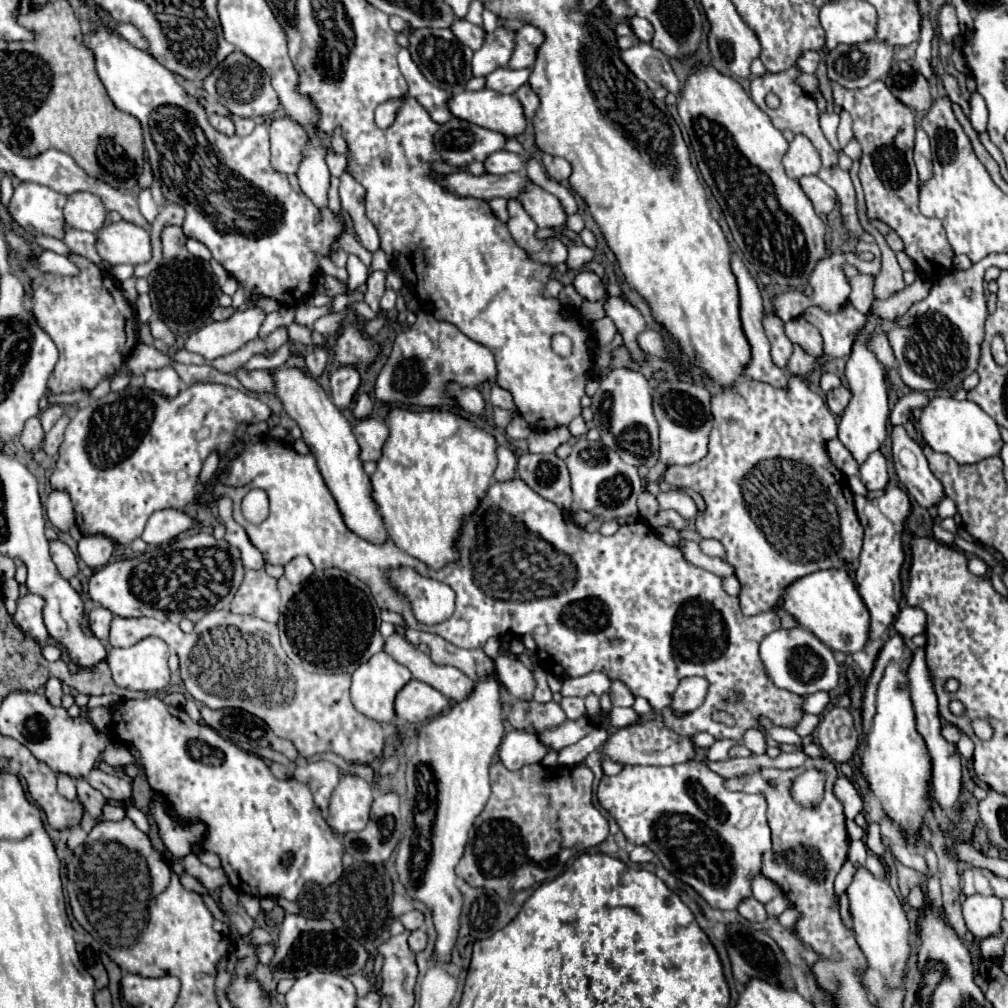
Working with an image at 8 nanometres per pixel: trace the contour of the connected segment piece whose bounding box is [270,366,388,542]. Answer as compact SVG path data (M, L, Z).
M280 366L270 370L270 376L276 386L276 396L280 398L284 412L300 426L302 438L308 444L310 452L318 460L318 468L324 476L326 486L330 488L332 496L338 502L338 508L344 516L346 526L356 532L358 536L372 540L372 542L384 542L388 538L382 518L376 512L376 504L370 498L370 478L362 470L362 462L358 458L360 446L354 438L352 426L342 416L342 412L334 406L330 396L324 392L324 388L318 384L318 380L310 374L306 374L300 368L288 368Z

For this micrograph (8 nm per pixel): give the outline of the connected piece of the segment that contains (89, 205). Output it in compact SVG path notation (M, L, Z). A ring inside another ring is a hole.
M76 192L68 196L68 210L64 212L66 224L78 230L98 232L106 222L106 208L100 198L90 192Z

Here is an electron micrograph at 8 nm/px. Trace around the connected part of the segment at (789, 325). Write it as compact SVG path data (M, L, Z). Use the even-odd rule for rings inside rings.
M802 316L800 318L792 318L784 324L786 328L786 336L800 344L808 354L812 354L818 362L826 360L826 354L824 354L824 342L822 342L822 336L818 332L818 328L814 328L812 324L808 324Z

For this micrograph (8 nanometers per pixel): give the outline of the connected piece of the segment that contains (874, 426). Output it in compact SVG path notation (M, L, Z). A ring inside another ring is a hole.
M872 312L868 314L868 324L866 324L864 332L856 338L856 342L852 346L852 356L850 356L850 360L846 364L846 378L848 378L850 390L852 390L852 400L850 400L846 412L840 418L838 438L848 448L848 452L854 456L858 466L864 464L864 460L868 458L870 452L874 452L874 450L878 450L882 446L882 442L886 438L886 420L888 420L888 414L890 414L888 386L886 386L882 364L866 348L866 340L872 336L872 330L878 324L878 320L880 318L874 316Z

